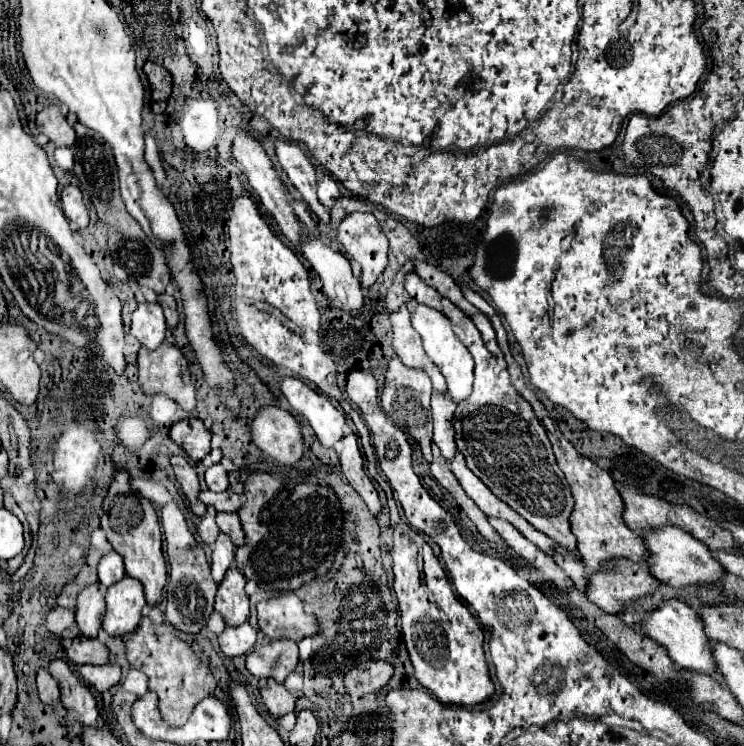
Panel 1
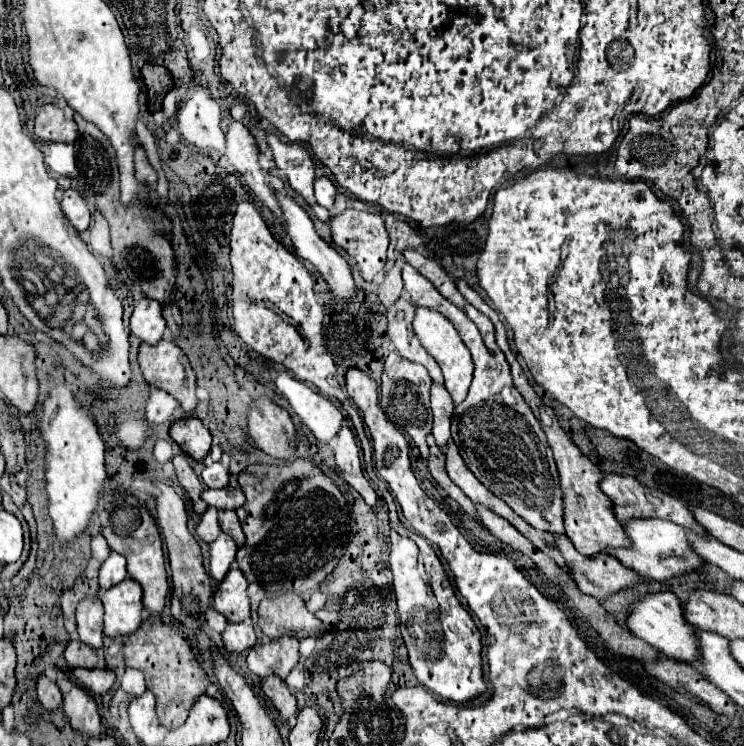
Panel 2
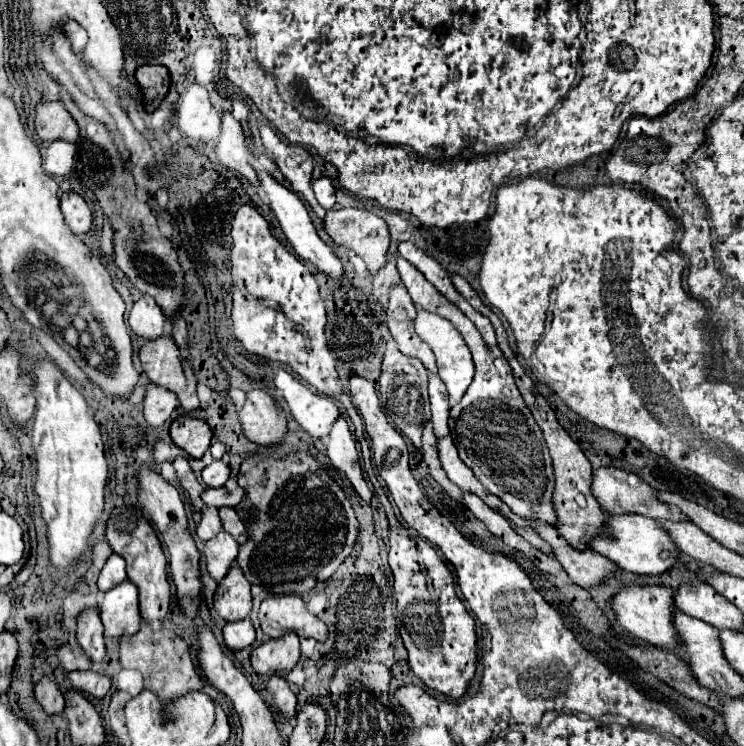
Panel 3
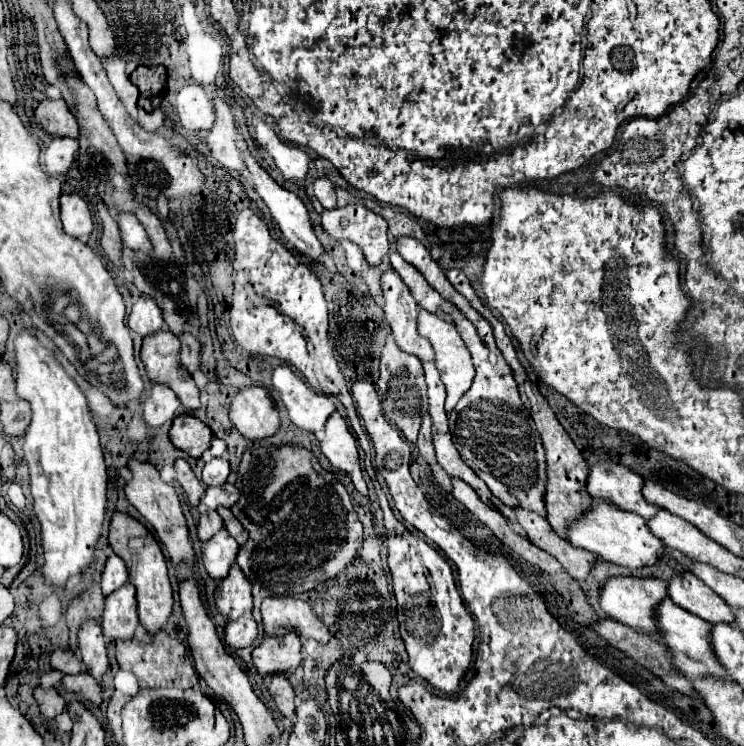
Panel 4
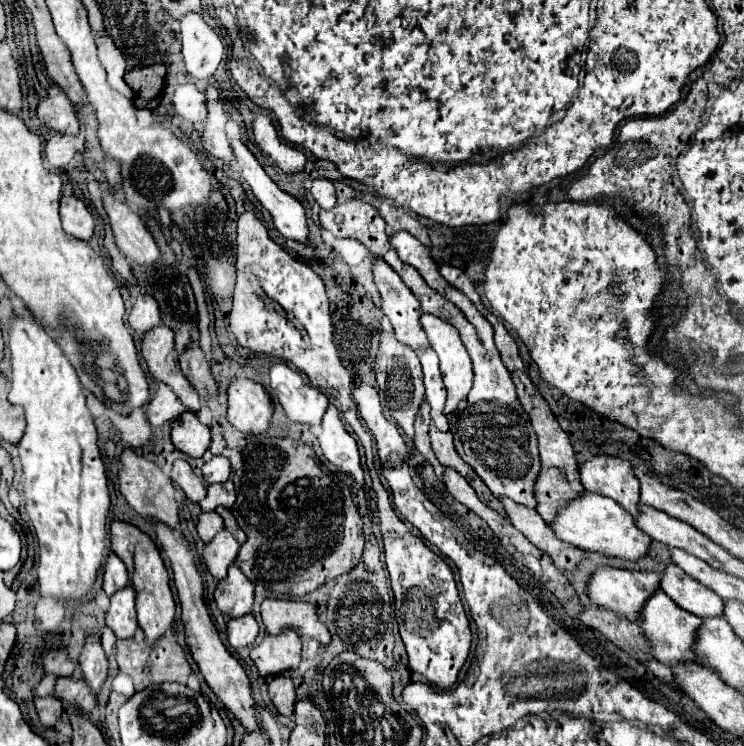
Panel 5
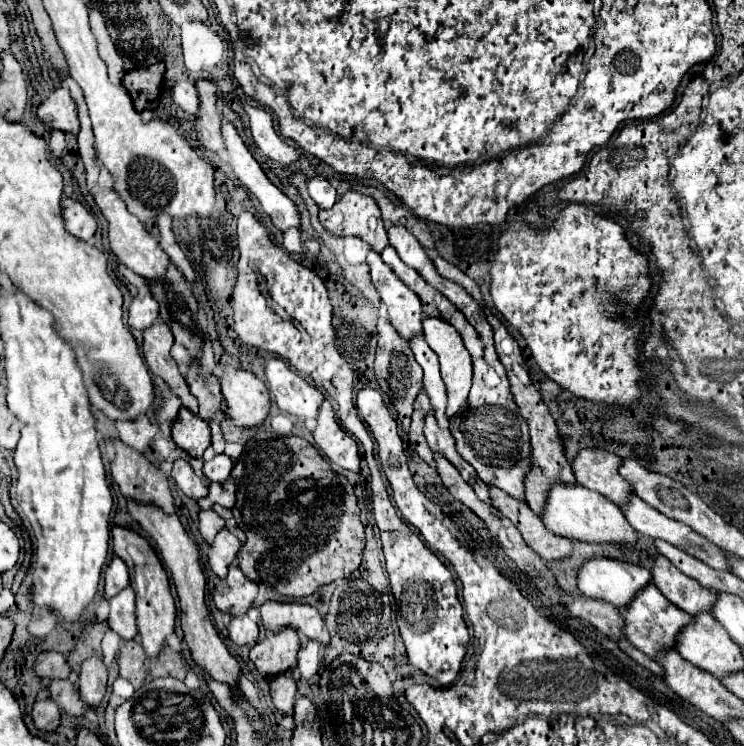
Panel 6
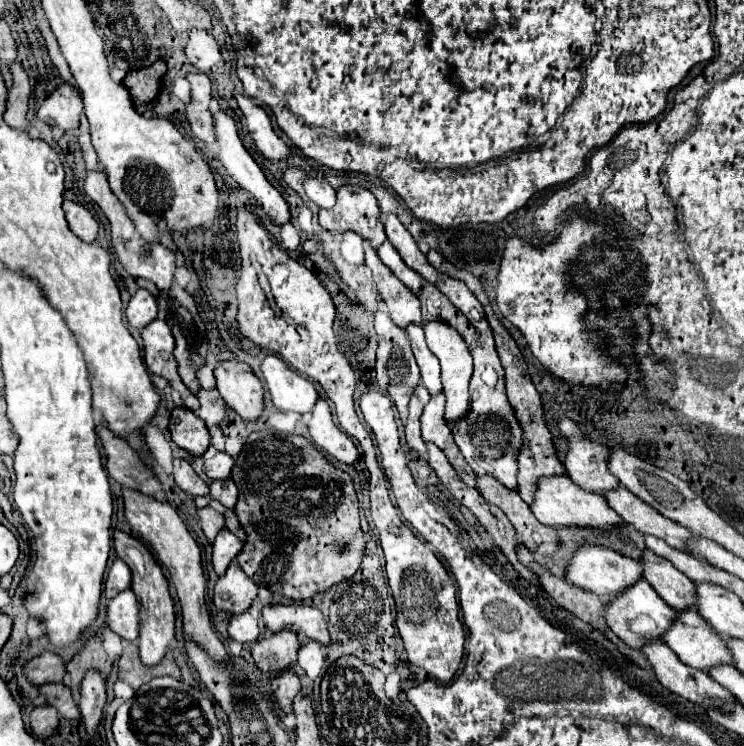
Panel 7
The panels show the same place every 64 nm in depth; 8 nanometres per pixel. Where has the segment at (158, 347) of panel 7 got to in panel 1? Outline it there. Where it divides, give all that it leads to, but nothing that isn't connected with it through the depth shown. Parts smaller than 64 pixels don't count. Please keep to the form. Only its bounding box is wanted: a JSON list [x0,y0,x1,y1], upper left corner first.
[138,346,196,412]

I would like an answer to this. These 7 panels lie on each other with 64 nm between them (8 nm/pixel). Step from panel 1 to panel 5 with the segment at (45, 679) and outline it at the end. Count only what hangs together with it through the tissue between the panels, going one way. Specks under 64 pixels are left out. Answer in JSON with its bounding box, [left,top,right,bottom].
[34,694,62,726]

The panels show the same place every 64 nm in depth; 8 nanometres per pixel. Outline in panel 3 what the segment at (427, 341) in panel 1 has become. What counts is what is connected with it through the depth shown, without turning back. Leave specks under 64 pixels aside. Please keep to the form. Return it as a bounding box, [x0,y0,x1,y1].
[414,310,474,406]

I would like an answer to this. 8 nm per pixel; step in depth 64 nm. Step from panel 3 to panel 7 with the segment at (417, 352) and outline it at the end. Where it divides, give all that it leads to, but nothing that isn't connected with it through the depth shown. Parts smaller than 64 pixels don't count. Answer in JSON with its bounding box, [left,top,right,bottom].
[364,240,422,328]

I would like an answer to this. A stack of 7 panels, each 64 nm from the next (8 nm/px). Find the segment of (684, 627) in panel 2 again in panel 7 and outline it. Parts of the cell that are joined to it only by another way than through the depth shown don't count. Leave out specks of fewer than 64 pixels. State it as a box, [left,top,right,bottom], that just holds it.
[566,544,642,596]

